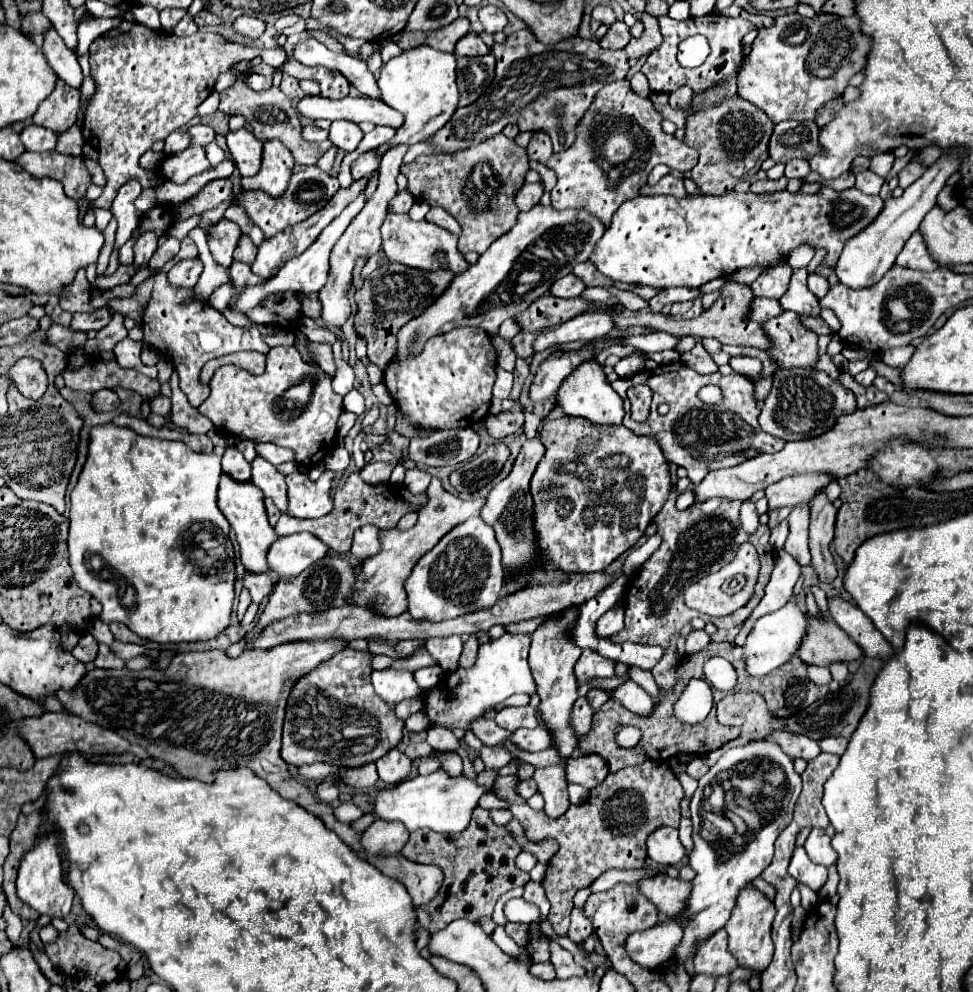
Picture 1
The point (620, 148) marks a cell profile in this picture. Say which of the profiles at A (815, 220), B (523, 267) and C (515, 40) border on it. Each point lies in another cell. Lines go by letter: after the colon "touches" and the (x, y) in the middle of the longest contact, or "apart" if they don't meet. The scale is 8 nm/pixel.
A: touches (618, 208)
B: touches (581, 208)
C: touches (575, 132)

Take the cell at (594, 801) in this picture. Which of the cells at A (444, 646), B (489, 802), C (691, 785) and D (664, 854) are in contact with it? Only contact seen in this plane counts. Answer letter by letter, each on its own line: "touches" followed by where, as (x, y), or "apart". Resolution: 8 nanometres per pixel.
A: apart
B: touches (503, 798)
C: touches (676, 777)
D: touches (655, 830)

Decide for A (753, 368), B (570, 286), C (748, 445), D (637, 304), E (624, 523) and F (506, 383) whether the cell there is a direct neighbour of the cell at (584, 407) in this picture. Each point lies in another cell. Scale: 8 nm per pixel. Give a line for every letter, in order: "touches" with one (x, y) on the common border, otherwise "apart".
A: apart
B: apart
C: touches (620, 398)
D: apart
E: touches (593, 422)
F: apart

